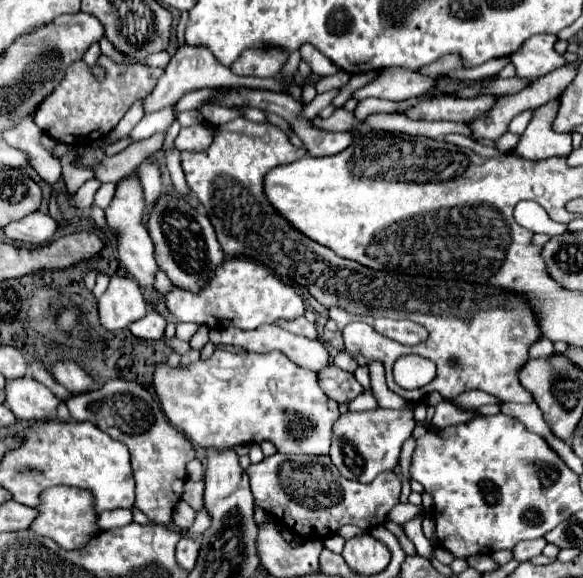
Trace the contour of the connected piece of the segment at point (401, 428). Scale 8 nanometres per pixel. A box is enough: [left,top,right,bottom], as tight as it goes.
[329,402,415,484]

